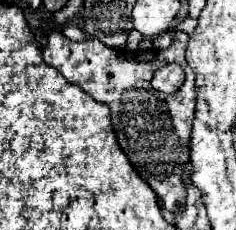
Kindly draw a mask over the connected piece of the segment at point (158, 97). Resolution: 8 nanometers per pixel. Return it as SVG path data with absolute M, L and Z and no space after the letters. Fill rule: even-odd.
M52 32L48 36L48 44L42 50L42 58L48 66L54 66L68 82L80 86L86 94L90 94L96 102L102 102L110 108L112 112L112 128L116 134L116 140L122 148L122 152L128 156L130 164L136 168L142 180L146 180L152 190L158 196L160 208L168 210L172 214L184 212L184 198L186 198L186 184L184 184L184 172L188 166L188 156L190 156L190 130L194 122L194 72L188 68L184 52L188 44L188 34L186 32L176 32L170 48L166 50L138 50L138 52L128 52L128 50L112 50L106 44L102 44L96 38L86 38L82 42L72 42L68 40L62 32ZM166 64L178 64L182 66L186 80L174 94L164 94L160 90L154 90L150 80L152 74Z

